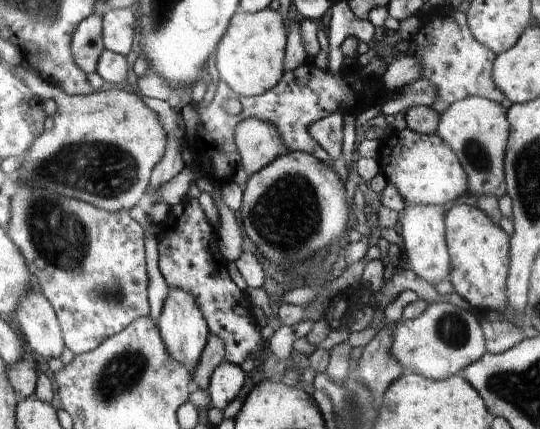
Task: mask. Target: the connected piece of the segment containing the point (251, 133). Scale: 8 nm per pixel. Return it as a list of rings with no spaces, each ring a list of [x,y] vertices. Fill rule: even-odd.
[[[250,118],[242,121],[237,126],[236,143],[238,154],[241,155],[241,167],[247,171],[248,176],[261,172],[262,169],[273,164],[278,157],[288,152],[277,127],[270,125],[269,122],[260,121],[260,119]]]

